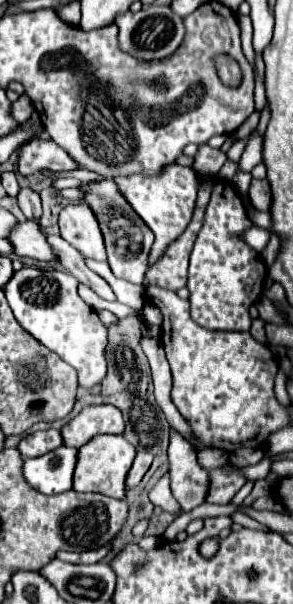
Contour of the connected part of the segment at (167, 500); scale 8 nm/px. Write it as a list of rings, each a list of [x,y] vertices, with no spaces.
[[[165,472],[163,478],[155,484],[155,488],[149,492],[149,498],[155,506],[159,506],[167,512],[177,512],[179,510],[177,500],[171,496],[171,490],[169,490],[169,472]]]

